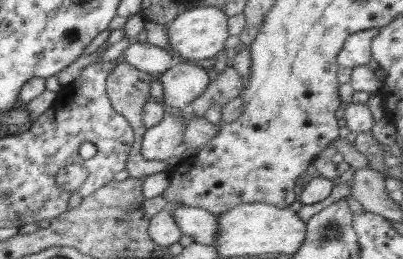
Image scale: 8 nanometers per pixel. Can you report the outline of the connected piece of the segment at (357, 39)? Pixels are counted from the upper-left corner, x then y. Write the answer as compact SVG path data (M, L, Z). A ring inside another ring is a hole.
M370 28L348 36L341 52L337 55L339 66L349 66L353 69L371 62L371 41L377 32L379 28Z

